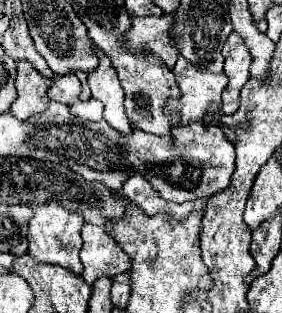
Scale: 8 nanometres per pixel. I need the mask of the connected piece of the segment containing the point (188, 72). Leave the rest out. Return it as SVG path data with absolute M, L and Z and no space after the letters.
M184 57L176 61L172 73L176 75L176 83L180 87L180 99L172 99L172 103L168 103L168 111L180 111L182 123L202 121L212 101L220 105L220 95L228 81L224 73L214 75L198 71Z

